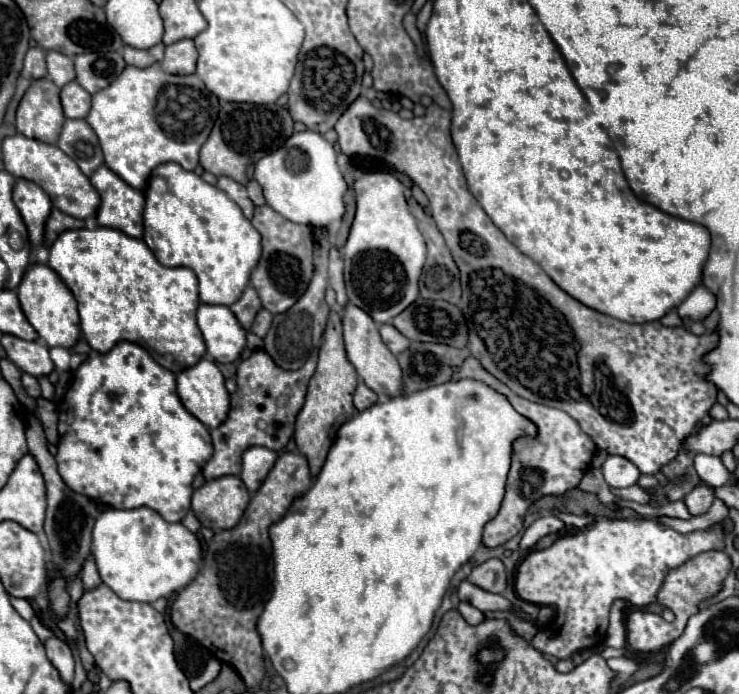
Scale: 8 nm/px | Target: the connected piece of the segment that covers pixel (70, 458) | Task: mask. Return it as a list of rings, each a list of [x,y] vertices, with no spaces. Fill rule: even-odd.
[[[120,341],[112,351],[104,353],[104,355],[96,355],[92,359],[86,359],[74,373],[72,385],[60,405],[60,441],[58,441],[58,453],[56,453],[56,461],[60,467],[60,475],[64,479],[64,483],[68,483],[68,487],[76,493],[88,495],[94,501],[106,503],[114,509],[136,509],[136,507],[150,507],[156,513],[160,513],[166,521],[176,523],[182,521],[182,517],[186,515],[186,511],[190,509],[190,497],[192,497],[192,479],[196,473],[202,471],[204,463],[210,459],[212,455],[212,441],[208,437],[208,429],[192,415],[184,409],[184,405],[180,403],[180,397],[176,395],[176,377],[174,373],[170,373],[168,369],[160,367],[144,347],[136,345],[136,343],[128,343],[128,341]]]

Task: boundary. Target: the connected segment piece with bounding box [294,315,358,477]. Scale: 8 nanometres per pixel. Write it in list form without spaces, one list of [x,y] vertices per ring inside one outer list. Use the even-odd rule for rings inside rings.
[[[332,315],[332,325],[326,327],[324,333],[324,343],[320,347],[320,359],[318,359],[318,369],[314,377],[308,383],[308,393],[306,393],[306,403],[302,411],[298,413],[296,419],[296,431],[294,431],[294,441],[298,451],[308,459],[310,473],[316,477],[324,465],[326,453],[334,441],[334,435],[340,427],[340,423],[348,421],[354,415],[354,405],[352,405],[352,395],[356,389],[356,369],[350,365],[344,353],[344,341],[342,341],[342,327],[340,319]]]

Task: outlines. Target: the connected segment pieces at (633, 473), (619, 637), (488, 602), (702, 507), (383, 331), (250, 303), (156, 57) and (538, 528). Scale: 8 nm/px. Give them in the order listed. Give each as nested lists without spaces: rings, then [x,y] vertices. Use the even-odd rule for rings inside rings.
[[[608,455],[602,465],[602,475],[610,487],[630,487],[638,483],[640,471],[632,461],[620,455]]]
[[[618,599],[612,609],[610,609],[610,627],[608,627],[608,645],[610,647],[624,647],[626,643],[626,627],[624,627],[624,611],[622,609],[628,609],[630,603]]]
[[[462,581],[462,583],[458,585],[458,599],[474,605],[474,607],[480,609],[482,613],[486,613],[486,611],[496,611],[496,609],[508,609],[508,607],[510,607],[510,601],[504,599],[502,595],[488,593],[488,591],[484,591],[484,589],[472,585],[470,581]]]
[[[698,483],[686,497],[684,497],[684,503],[688,507],[688,511],[692,515],[700,515],[704,511],[708,511],[708,507],[712,505],[714,501],[714,495],[712,495],[712,487],[706,485],[706,483]]]
[[[380,325],[380,335],[382,335],[382,341],[386,343],[386,347],[394,353],[394,355],[398,355],[398,353],[402,353],[404,349],[408,349],[408,345],[410,345],[410,341],[400,333],[400,331],[396,331],[396,327],[394,325]]]
[[[248,285],[248,287],[244,289],[242,297],[240,297],[234,305],[230,305],[230,309],[232,309],[232,313],[236,315],[236,319],[240,321],[240,325],[242,325],[244,329],[250,329],[250,325],[252,325],[256,313],[258,313],[258,309],[260,309],[258,293]]]
[[[158,43],[158,45],[150,47],[150,49],[144,49],[144,51],[126,45],[124,51],[122,51],[122,55],[124,55],[124,61],[128,65],[134,65],[134,67],[150,67],[150,65],[154,65],[154,63],[158,63],[162,59],[164,45]]]
[[[544,515],[544,517],[540,517],[540,519],[536,519],[528,529],[526,529],[526,533],[524,533],[524,537],[522,537],[522,541],[520,541],[520,549],[532,549],[534,545],[536,545],[536,541],[540,539],[540,537],[544,537],[544,535],[550,535],[550,533],[558,533],[558,531],[562,531],[564,529],[564,523],[558,519],[558,517],[554,517],[554,515]]]

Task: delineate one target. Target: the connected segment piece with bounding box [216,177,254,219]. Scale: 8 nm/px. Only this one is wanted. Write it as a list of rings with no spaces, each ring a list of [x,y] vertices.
[[[218,177],[216,187],[222,189],[222,191],[224,191],[224,193],[242,209],[242,213],[244,213],[246,219],[252,219],[254,205],[252,205],[252,201],[250,201],[248,195],[246,195],[246,187],[244,187],[244,185],[236,183],[236,181],[230,179],[230,177]]]

